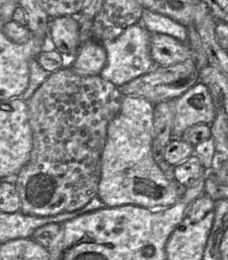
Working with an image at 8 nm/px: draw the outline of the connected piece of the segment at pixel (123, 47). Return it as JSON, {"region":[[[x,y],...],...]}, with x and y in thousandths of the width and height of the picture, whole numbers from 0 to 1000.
{"region":[[[583,92],[504,154],[447,169],[469,238],[434,292],[526,335],[693,254],[662,215],[658,146],[640,108]]]}

